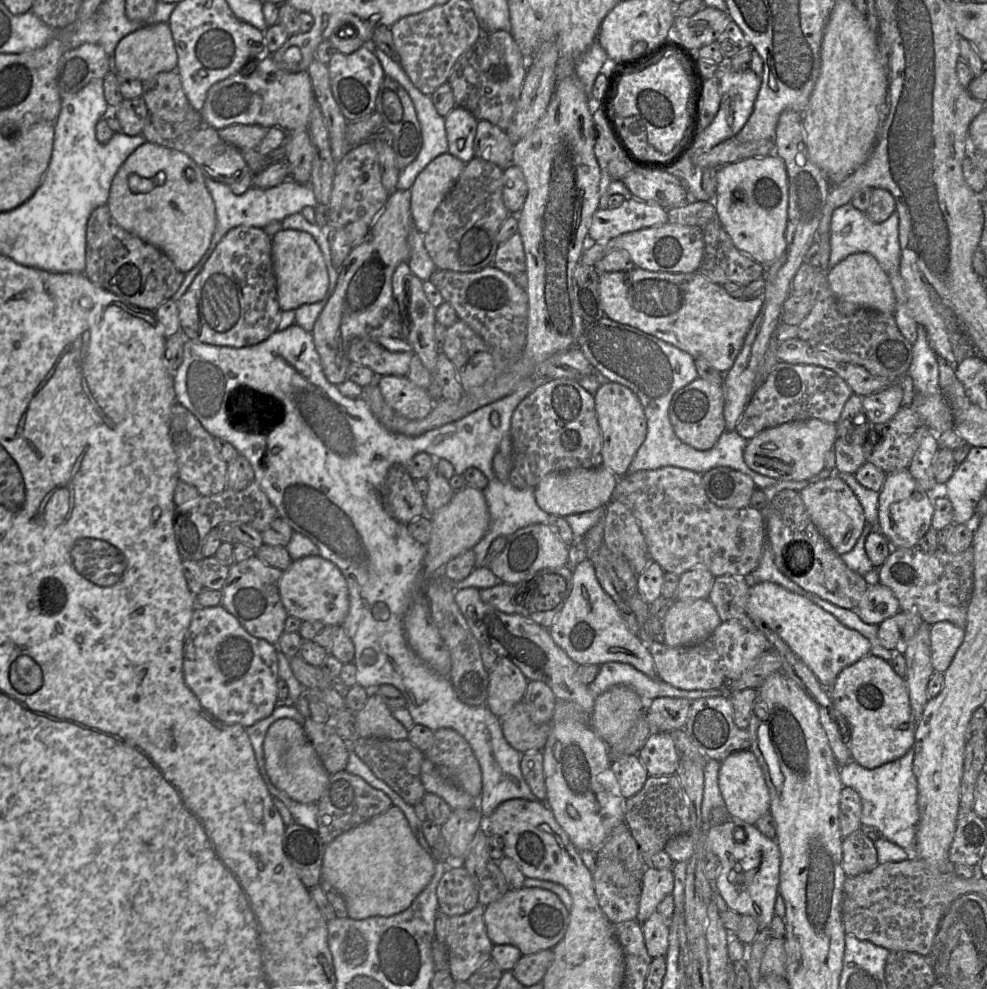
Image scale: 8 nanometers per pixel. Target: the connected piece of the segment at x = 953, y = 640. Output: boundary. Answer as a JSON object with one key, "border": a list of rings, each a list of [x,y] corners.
{"border":[[[949,621],[931,626],[931,661],[936,672],[945,673],[963,643],[965,629]]]}

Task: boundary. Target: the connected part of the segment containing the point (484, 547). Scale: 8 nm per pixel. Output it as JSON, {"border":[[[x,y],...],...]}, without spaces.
{"border":[[[489,466],[488,485],[483,489],[483,494],[487,502],[490,524],[488,531],[478,544],[473,548],[476,559],[476,567],[486,566],[485,558],[492,542],[499,536],[509,537],[517,530],[532,524],[546,524],[550,514],[543,511],[536,503],[534,488],[529,486],[524,489],[515,488],[509,481],[501,481],[495,474],[493,466]]]}

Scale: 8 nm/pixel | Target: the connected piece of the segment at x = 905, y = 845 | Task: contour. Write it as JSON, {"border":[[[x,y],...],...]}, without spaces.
{"border":[[[914,746],[903,757],[873,769],[867,769],[851,760],[840,765],[840,778],[843,786],[855,789],[861,796],[863,825],[876,827],[883,838],[905,850],[915,852],[919,808],[913,761]]]}

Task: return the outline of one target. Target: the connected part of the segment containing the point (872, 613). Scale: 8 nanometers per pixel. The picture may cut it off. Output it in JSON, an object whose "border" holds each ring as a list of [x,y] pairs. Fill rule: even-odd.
{"border":[[[877,583],[868,587],[855,611],[864,623],[880,625],[901,610],[893,591]]]}

